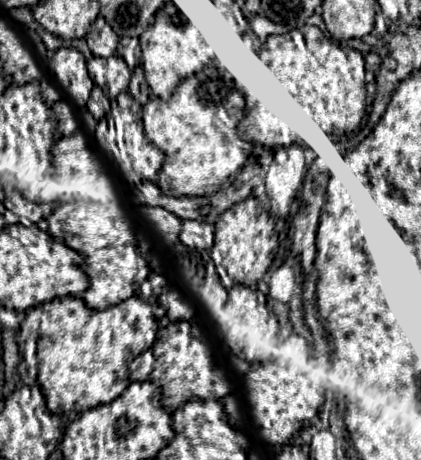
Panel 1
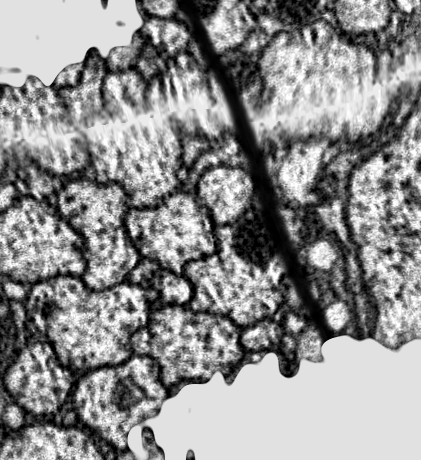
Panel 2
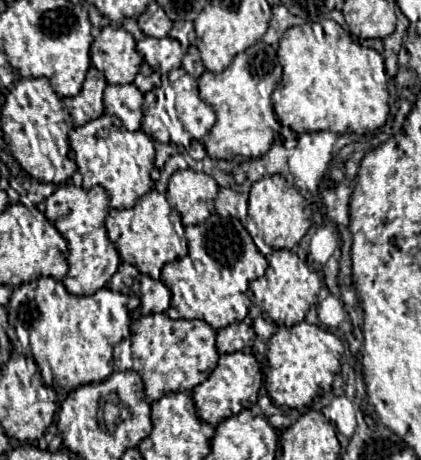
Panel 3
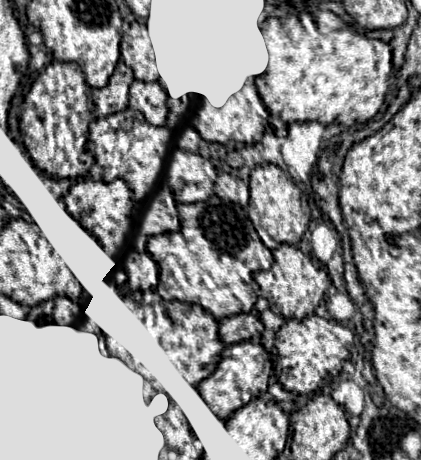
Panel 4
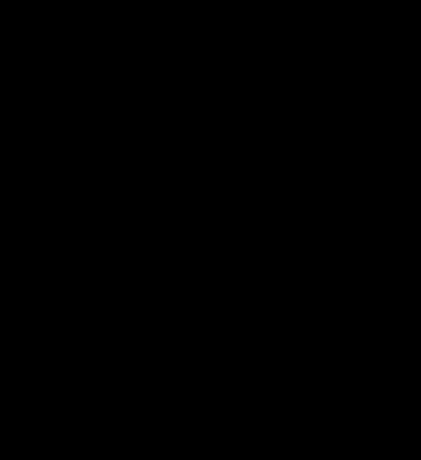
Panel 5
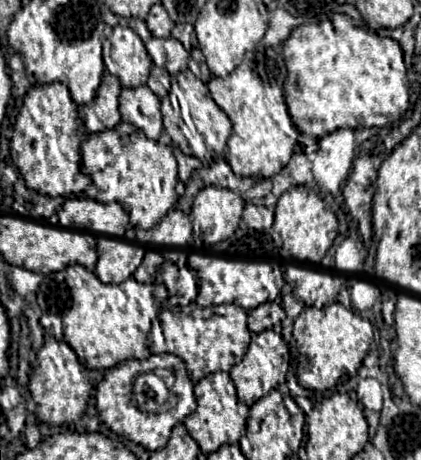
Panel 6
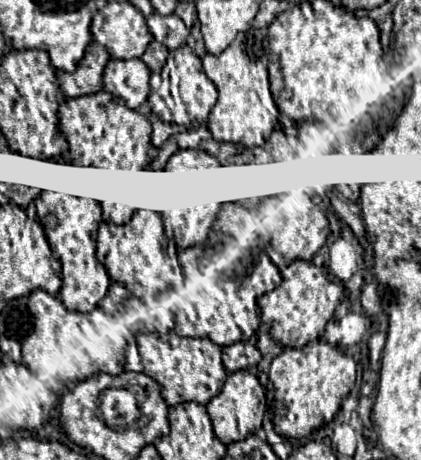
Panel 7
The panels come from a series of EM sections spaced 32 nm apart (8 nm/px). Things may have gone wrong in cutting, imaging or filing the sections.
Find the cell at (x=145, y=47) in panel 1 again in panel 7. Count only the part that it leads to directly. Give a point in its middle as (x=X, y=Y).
(x=220, y=20)

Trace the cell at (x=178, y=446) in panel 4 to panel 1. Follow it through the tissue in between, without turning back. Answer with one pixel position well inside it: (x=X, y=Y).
(x=210, y=449)

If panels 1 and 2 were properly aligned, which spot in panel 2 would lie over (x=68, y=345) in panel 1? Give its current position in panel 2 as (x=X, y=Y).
(x=73, y=314)

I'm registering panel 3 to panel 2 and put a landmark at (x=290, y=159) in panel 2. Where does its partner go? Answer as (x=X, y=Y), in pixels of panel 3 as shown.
(x=300, y=148)

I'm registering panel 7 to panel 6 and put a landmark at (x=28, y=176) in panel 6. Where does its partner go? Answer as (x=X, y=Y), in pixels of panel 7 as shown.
(x=9, y=134)

